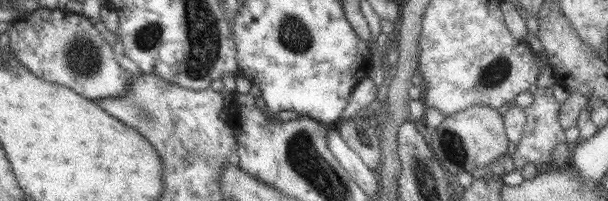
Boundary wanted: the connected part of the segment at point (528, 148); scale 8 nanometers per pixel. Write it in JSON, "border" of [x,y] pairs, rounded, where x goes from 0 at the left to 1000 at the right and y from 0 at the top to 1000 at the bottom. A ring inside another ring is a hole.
{"border":[[[883,433],[877,473],[877,507],[860,542],[863,562],[863,632],[860,672],[849,716],[847,756],[840,776],[844,821],[852,851],[863,816],[877,816],[883,831],[900,836],[906,796],[906,761],[916,716],[933,716],[934,697],[928,672],[928,642],[919,622],[921,517],[910,493],[910,458],[905,433]]]}

